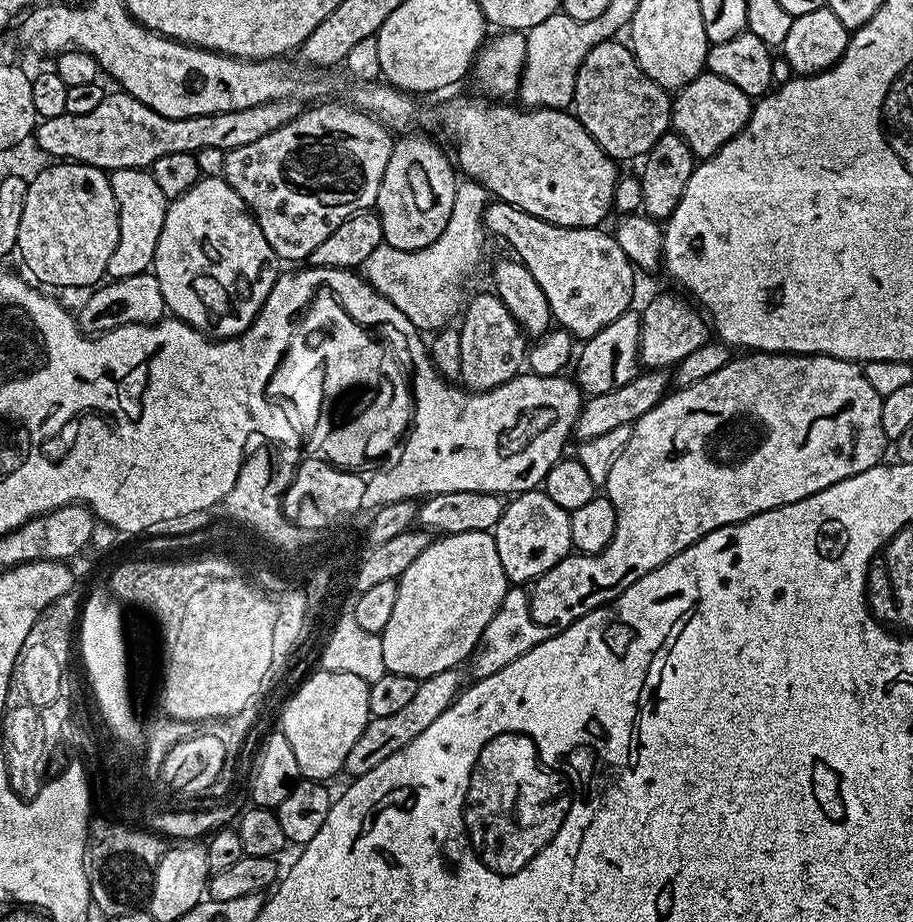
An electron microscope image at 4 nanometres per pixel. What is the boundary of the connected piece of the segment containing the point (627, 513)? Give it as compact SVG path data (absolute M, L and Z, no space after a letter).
M752 352L744 354L741 360L729 359L722 370L714 370L714 374L709 374L707 378L702 378L685 388L676 388L669 391L659 402L642 418L638 418L632 425L630 442L614 458L614 466L610 466L608 483L606 485L606 495L610 503L614 506L616 515L616 529L614 538L600 552L593 556L583 554L569 554L562 562L558 562L546 574L542 574L534 581L519 586L509 587L507 594L502 598L494 618L486 626L486 630L480 635L480 642L476 645L475 652L470 657L470 665L476 673L476 680L490 678L490 674L498 674L514 658L522 658L534 646L562 634L577 620L586 614L590 614L594 609L601 608L603 604L608 604L611 600L617 600L624 591L638 578L650 574L650 570L658 570L658 566L665 564L670 558L674 558L682 550L689 548L694 542L698 542L706 534L718 530L722 526L730 526L742 522L746 518L754 518L766 510L774 510L778 506L786 506L794 502L802 502L802 498L810 498L854 474L862 474L866 470L876 467L885 459L884 431L882 430L882 397L870 382L866 382L864 369L855 360L843 360L842 358L830 358L829 356L794 356L786 352Z

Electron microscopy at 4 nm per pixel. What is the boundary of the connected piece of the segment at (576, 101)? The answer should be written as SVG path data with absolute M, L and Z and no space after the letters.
M613 38L602 41L582 62L576 79L576 89L572 95L574 115L580 124L602 146L607 156L617 162L643 158L648 155L650 146L662 138L662 134L669 131L672 123L672 102L669 93L660 88L636 64L636 57L632 55L631 47L627 43L619 44L619 39Z

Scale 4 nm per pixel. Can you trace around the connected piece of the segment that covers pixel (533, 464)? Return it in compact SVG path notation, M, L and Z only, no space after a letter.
M431 359L415 361L416 377L410 380L411 392L420 392L420 413L406 433L402 449L404 453L396 460L396 473L389 488L368 486L364 504L376 510L381 505L399 500L427 498L450 490L476 490L519 494L539 489L546 474L562 458L560 452L573 435L576 419L582 405L582 393L567 375L534 376L521 374L507 380L502 386L485 392L471 392L449 382L438 371Z

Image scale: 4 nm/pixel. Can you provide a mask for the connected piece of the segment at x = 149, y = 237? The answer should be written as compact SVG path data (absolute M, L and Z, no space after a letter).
M113 168L108 181L118 206L118 246L110 254L107 275L121 280L151 269L170 200L162 194L158 182L154 182L151 171L143 168Z

